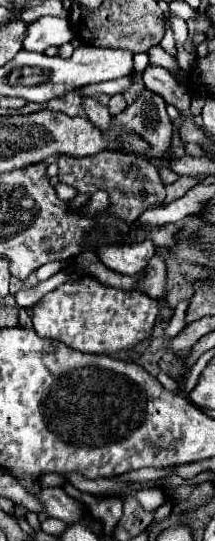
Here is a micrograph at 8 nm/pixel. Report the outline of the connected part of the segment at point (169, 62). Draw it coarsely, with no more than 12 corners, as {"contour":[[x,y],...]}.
{"contour":[[160,45],[148,51],[150,64],[175,76],[179,65]]}

